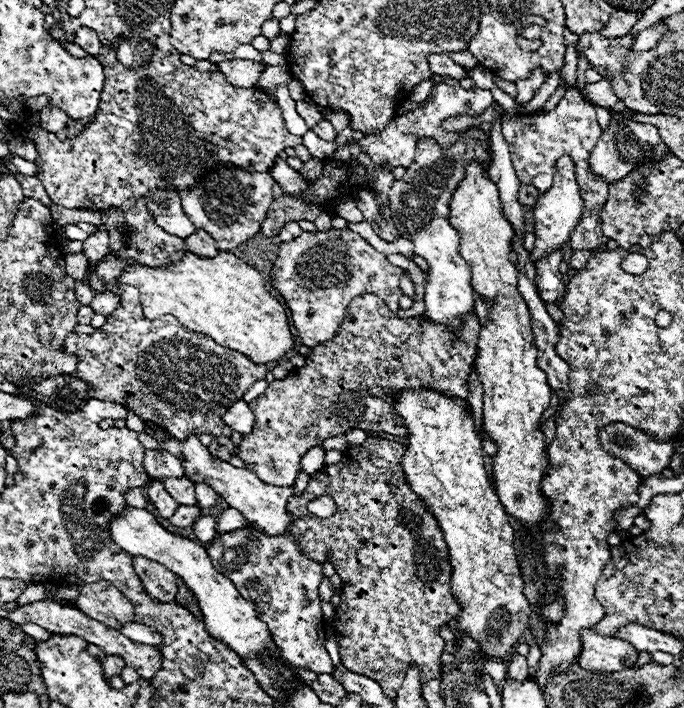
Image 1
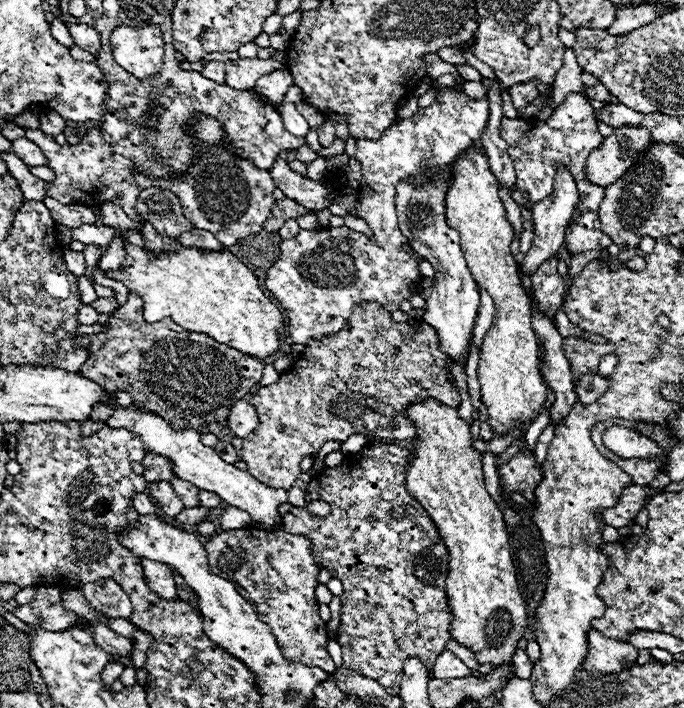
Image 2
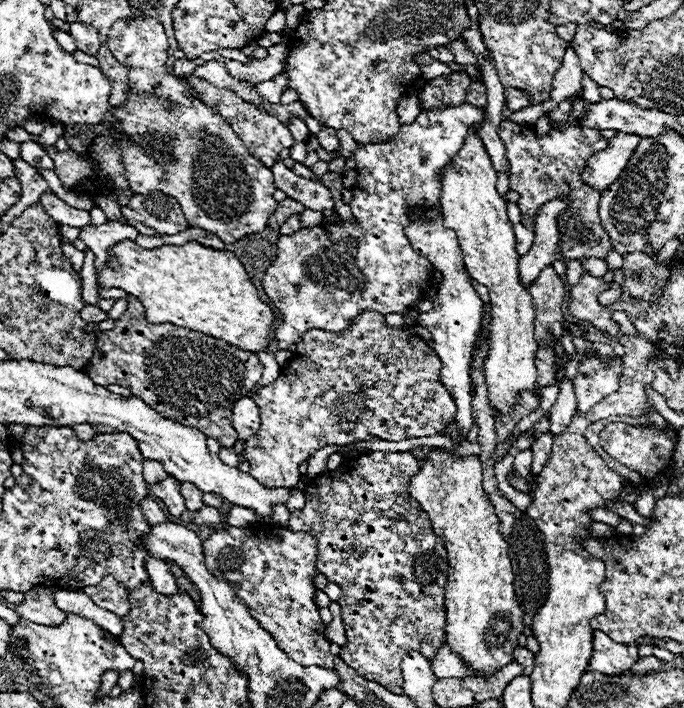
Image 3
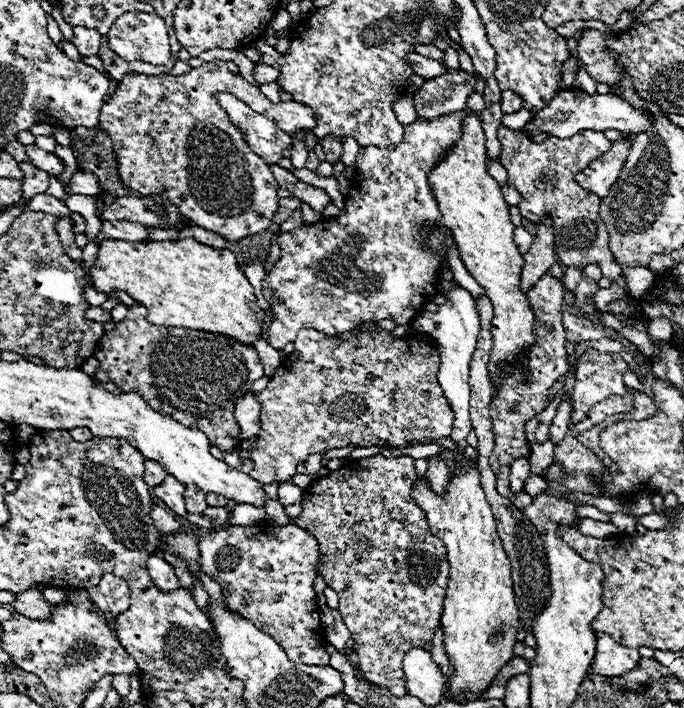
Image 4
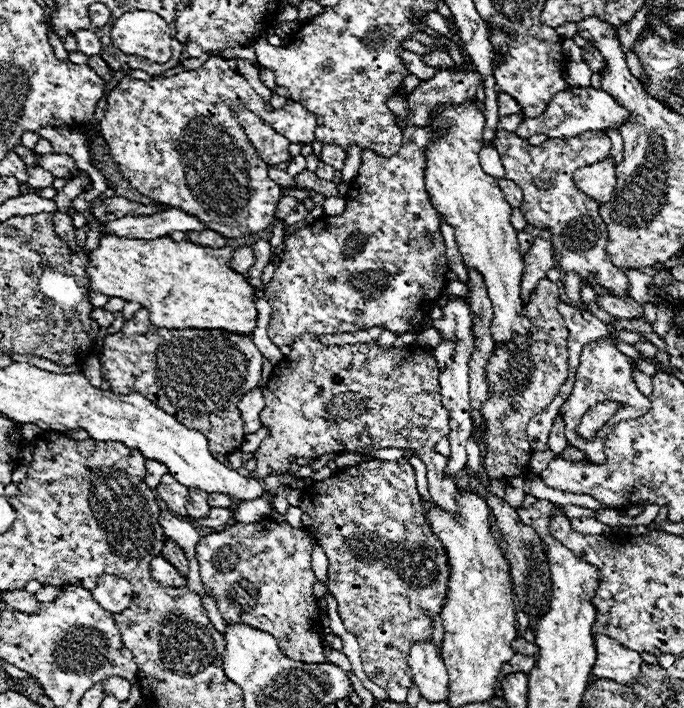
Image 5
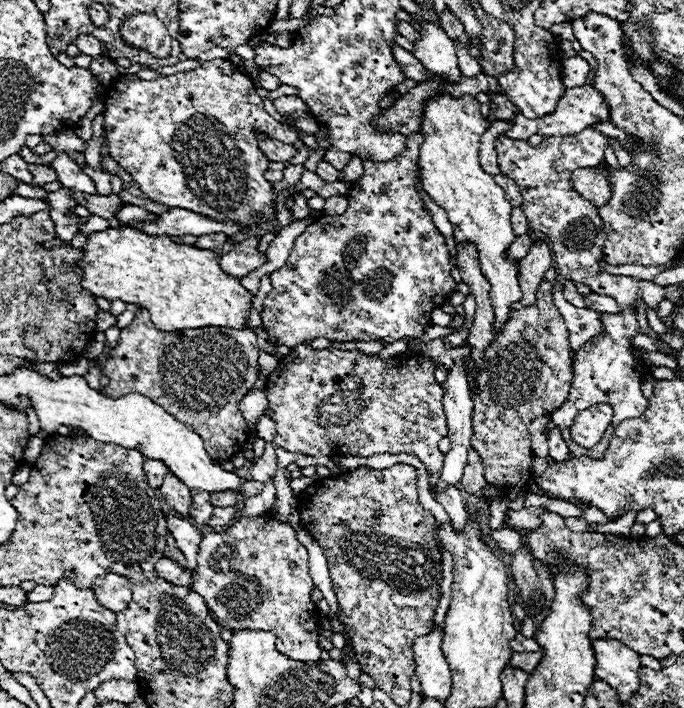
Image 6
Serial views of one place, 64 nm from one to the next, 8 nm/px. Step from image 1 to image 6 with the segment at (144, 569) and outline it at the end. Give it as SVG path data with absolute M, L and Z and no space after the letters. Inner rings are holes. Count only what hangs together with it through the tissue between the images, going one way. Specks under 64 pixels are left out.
M160 558L156 564L154 564L156 572L160 578L168 580L170 584L178 584L178 586L190 586L190 572L182 566L178 566L174 560L170 558Z

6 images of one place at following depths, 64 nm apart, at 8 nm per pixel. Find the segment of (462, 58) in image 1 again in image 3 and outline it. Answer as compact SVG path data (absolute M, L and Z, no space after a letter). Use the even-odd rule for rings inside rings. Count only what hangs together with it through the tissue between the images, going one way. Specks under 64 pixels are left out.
M446 46L432 48L432 50L428 50L428 54L430 54L432 58L436 58L436 60L444 62L444 64L448 64L448 62L454 62L454 54L452 54L452 52L450 52L450 48L446 48Z

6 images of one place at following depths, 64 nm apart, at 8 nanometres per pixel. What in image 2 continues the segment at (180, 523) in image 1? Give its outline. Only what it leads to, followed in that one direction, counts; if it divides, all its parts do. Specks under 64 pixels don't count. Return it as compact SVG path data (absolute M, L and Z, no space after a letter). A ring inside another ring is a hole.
M196 506L196 508L184 508L176 516L176 520L180 524L198 524L198 522L202 522L206 518L208 518L208 508L200 508L200 506Z

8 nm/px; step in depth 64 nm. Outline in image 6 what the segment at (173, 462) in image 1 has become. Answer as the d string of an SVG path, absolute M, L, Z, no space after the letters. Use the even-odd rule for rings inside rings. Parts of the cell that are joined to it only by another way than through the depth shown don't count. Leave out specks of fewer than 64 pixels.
M144 460L144 472L150 488L158 488L162 484L162 478L168 474L166 464L160 464L160 460Z

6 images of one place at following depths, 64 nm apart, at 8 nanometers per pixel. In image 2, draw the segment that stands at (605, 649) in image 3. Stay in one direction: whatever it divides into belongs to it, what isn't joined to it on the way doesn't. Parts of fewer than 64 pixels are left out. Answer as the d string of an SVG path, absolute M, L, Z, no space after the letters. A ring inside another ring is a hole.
M588 632L588 654L584 658L584 670L600 670L600 672L622 672L624 668L632 668L636 664L638 650L622 640L612 640L602 636L600 632Z

